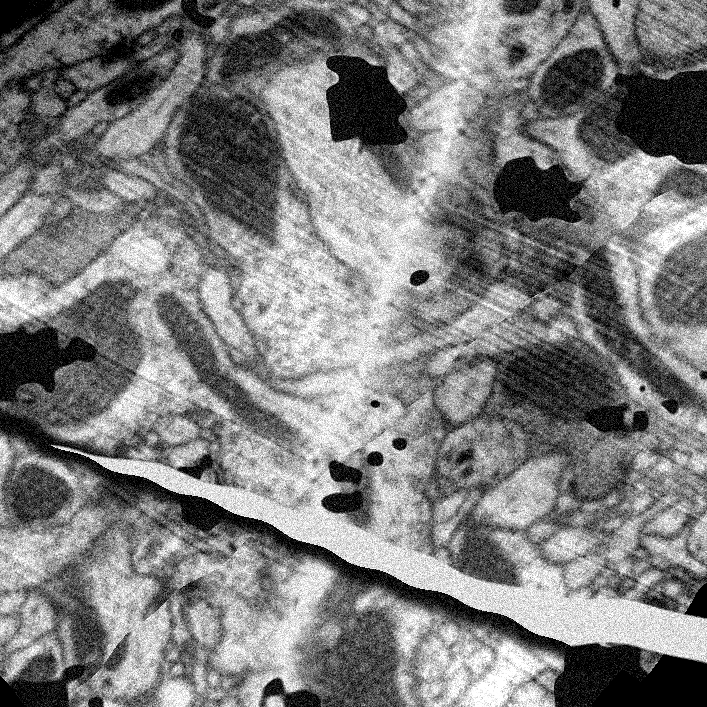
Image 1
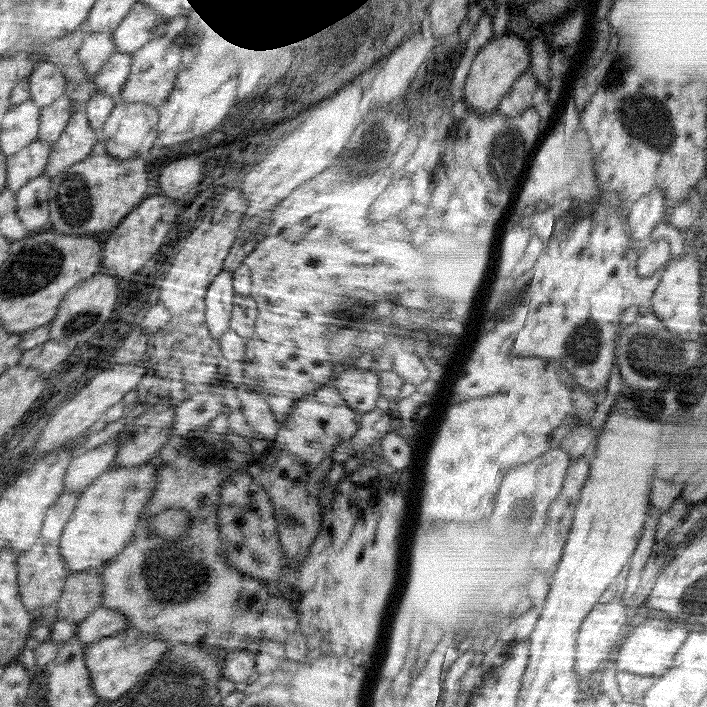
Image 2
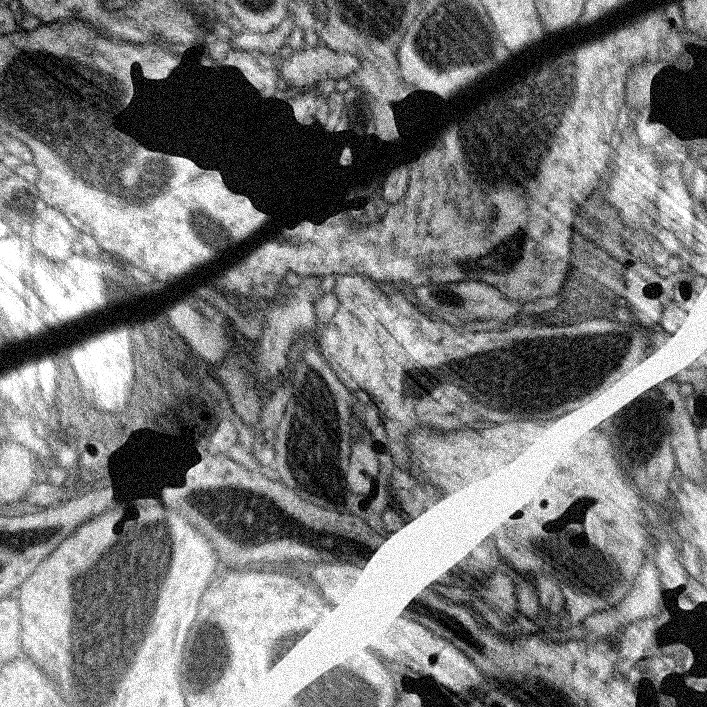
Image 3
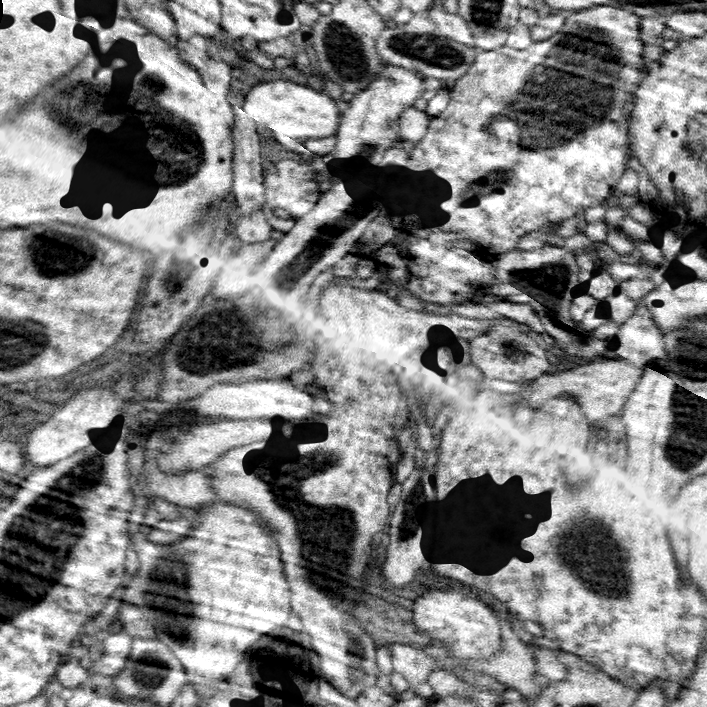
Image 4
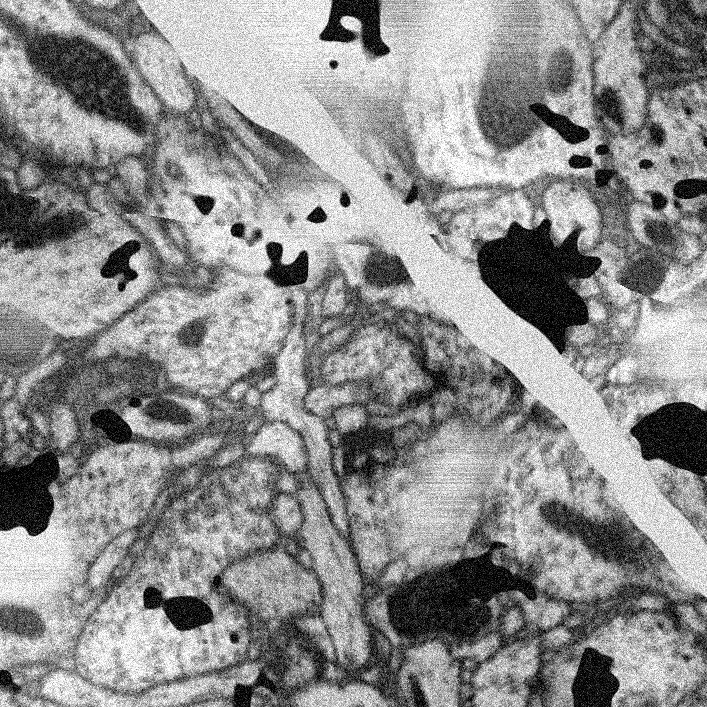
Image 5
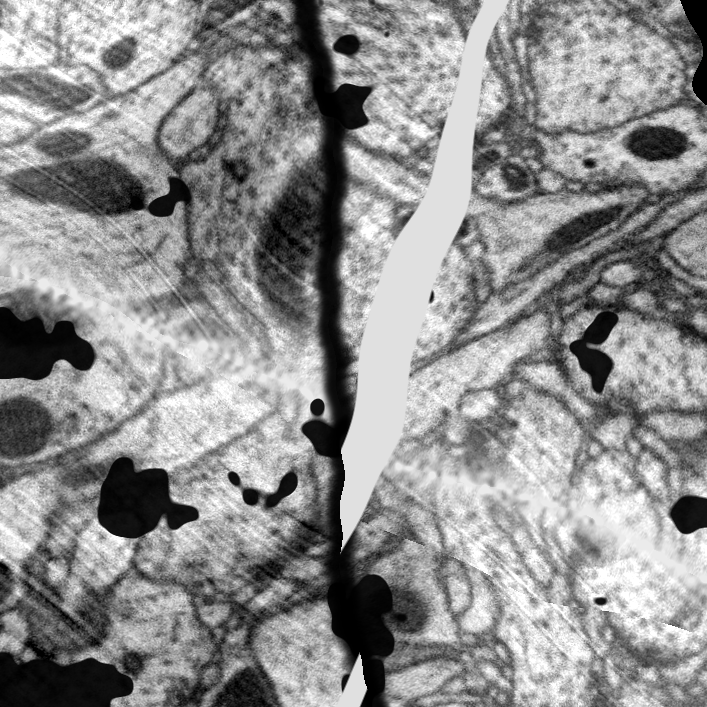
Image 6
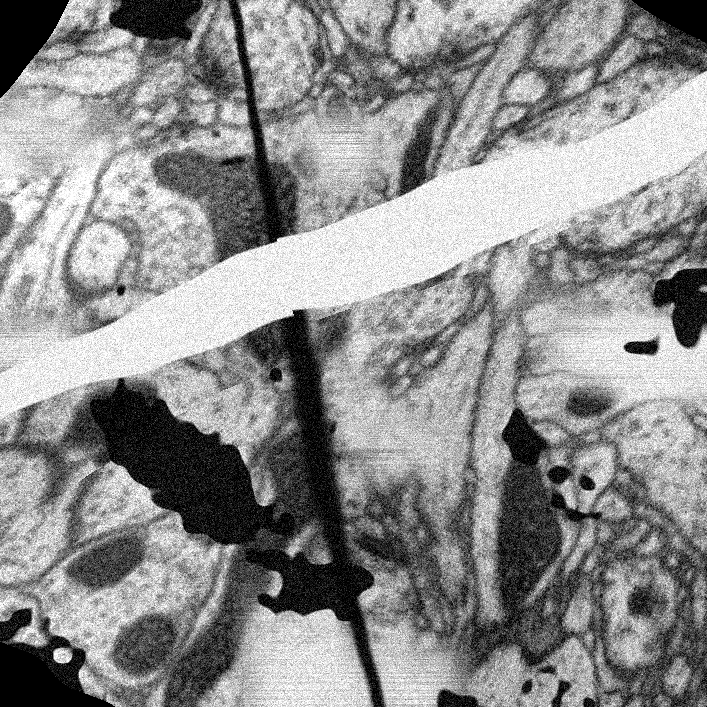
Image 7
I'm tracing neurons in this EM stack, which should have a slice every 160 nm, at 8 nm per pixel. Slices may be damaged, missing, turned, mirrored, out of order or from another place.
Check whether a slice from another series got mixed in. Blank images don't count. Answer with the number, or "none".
2

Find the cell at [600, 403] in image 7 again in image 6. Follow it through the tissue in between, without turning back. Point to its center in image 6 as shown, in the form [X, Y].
[563, 590]

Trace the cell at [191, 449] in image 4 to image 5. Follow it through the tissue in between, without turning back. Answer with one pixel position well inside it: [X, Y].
[282, 403]

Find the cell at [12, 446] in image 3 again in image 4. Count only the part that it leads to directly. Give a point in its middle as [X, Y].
[197, 10]

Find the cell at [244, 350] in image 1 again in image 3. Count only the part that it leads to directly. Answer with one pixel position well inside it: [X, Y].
[466, 301]

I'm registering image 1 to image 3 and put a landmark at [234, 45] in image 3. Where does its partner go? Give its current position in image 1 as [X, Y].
[214, 675]

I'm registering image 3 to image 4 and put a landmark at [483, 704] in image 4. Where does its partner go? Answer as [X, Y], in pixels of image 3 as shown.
[677, 213]

